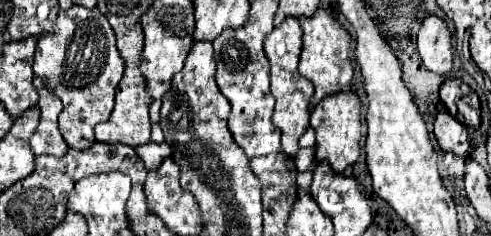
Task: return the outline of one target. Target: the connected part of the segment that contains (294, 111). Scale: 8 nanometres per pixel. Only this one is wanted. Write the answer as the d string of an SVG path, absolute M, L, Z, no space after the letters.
M288 17L280 27L276 27L264 41L264 51L270 61L270 79L272 79L272 95L276 97L276 107L272 115L272 123L282 131L282 153L294 157L298 151L298 139L310 125L310 99L314 95L314 87L308 79L298 73L298 57L302 47L302 29L296 17Z

